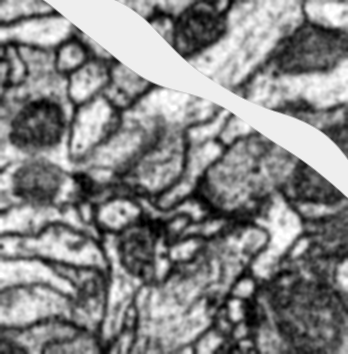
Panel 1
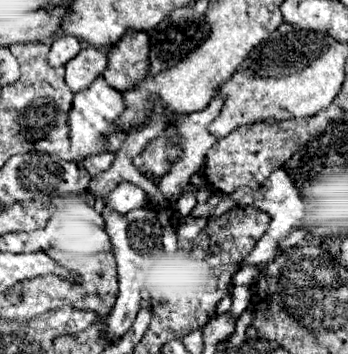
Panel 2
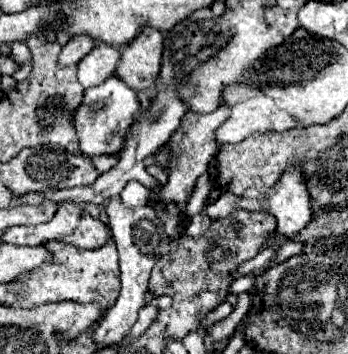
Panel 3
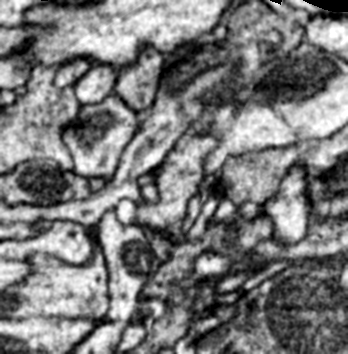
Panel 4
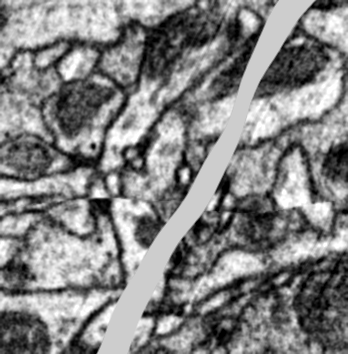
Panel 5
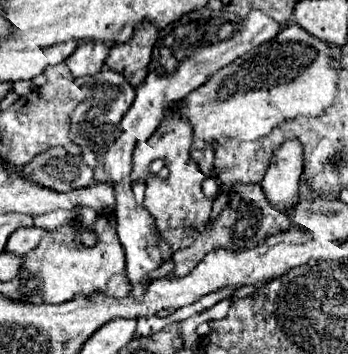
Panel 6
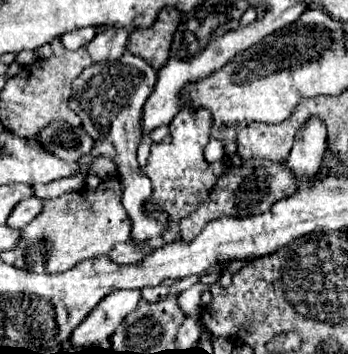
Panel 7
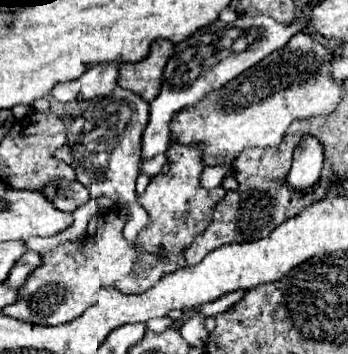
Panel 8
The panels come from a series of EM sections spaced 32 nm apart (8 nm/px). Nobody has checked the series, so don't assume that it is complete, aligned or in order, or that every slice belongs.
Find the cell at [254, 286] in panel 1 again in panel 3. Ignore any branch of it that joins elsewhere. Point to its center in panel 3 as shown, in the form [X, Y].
[244, 284]

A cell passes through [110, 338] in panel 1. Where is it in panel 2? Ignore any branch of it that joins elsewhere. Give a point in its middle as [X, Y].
[136, 238]

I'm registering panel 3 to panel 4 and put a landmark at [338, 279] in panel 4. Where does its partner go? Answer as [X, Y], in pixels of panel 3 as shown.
[345, 262]

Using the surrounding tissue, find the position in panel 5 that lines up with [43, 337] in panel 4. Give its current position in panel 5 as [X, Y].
[55, 313]

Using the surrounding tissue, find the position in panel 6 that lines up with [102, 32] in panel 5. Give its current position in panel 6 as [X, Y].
[112, 27]

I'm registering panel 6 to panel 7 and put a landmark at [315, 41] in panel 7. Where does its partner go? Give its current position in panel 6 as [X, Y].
[293, 59]

